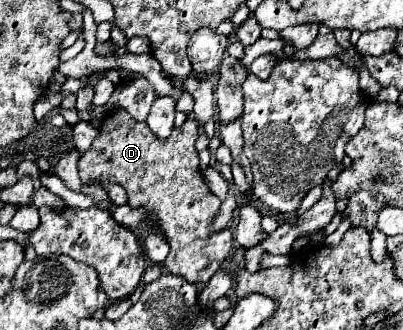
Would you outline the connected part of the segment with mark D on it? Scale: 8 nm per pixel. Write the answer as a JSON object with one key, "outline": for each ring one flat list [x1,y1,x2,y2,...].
{"outline":[[111,111,103,119,99,131,101,133,95,137,93,145,77,161,81,183,105,181,123,185,127,191,127,205,133,209,145,209,151,215,135,229,139,243,147,239,151,227,159,229,171,247,165,259,165,269,189,283,207,283,229,257,233,249,233,233,229,229,223,229,217,235,209,233,209,223,221,201,207,189,199,171,199,157,195,151,199,123,189,117,181,127,173,129,167,141,163,141,155,137,145,123,127,117,125,111]]}

